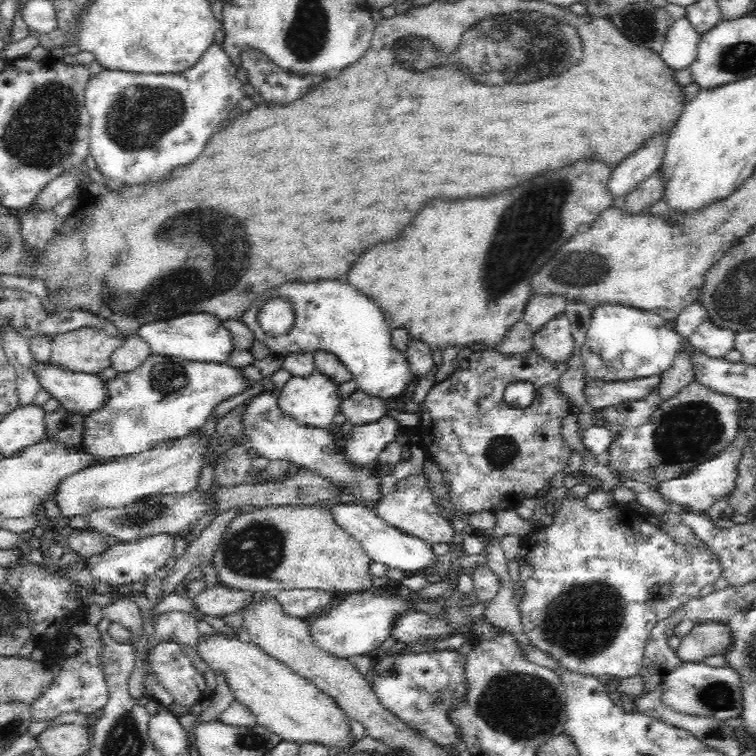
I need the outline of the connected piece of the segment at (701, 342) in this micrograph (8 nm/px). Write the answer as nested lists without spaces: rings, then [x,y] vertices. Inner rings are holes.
[[[705,320],[687,338],[687,342],[710,358],[723,359],[730,350],[734,349],[736,335],[732,330],[722,329]]]

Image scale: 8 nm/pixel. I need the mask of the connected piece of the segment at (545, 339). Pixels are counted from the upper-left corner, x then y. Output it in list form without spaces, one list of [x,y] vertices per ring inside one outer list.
[[[565,313],[554,317],[539,331],[534,333],[535,351],[544,360],[568,361],[574,354],[574,338],[570,322]]]

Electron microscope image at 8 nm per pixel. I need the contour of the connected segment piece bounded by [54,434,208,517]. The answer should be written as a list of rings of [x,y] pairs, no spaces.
[[[204,436],[173,437],[160,440],[152,449],[140,454],[121,455],[116,460],[104,464],[94,464],[87,469],[75,472],[59,484],[55,492],[56,514],[65,516],[88,516],[94,510],[104,508],[124,508],[144,497],[152,495],[183,495],[196,489],[199,472],[204,460],[202,452],[208,446]]]

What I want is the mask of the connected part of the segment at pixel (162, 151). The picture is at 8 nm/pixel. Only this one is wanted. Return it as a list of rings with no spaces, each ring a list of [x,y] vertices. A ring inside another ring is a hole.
[[[214,44],[192,68],[184,72],[164,74],[103,69],[102,72],[91,75],[84,90],[84,100],[91,116],[89,154],[94,157],[97,170],[118,183],[150,184],[152,180],[164,180],[172,168],[196,160],[212,132],[220,132],[218,126],[245,97],[243,83],[236,78],[237,68],[224,48]]]

